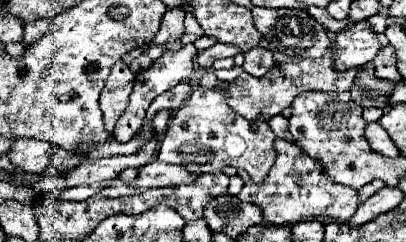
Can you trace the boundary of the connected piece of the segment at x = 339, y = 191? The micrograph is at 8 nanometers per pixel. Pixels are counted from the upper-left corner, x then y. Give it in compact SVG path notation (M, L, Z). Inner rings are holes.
M278 139L274 143L274 149L276 149L278 157L276 157L274 167L268 173L268 179L260 185L248 181L244 185L244 189L238 193L238 199L246 201L246 203L254 203L262 209L264 223L294 225L294 223L300 223L306 219L316 219L316 217L348 221L354 215L354 211L360 205L356 189L330 181L314 159L310 159L298 145L294 145L286 139Z

